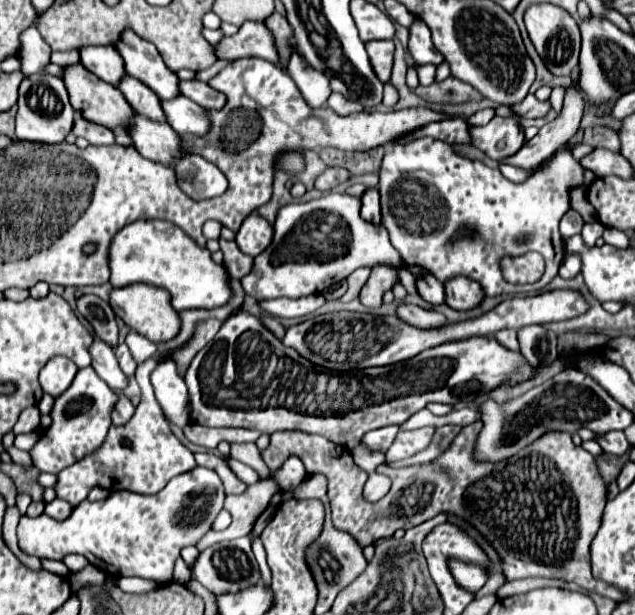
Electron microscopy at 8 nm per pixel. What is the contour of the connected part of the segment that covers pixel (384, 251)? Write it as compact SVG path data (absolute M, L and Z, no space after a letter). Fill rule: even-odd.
M328 194L322 196L320 200L310 200L306 204L288 204L278 210L276 222L274 222L274 240L262 252L260 256L254 258L254 268L248 276L242 278L242 288L248 296L256 300L274 300L274 298L304 298L310 294L320 294L326 286L340 282L348 278L356 268L360 266L376 266L376 264L398 264L400 254L394 250L390 244L390 238L386 234L384 226L376 226L370 222L364 222L360 218L360 198L354 198L350 194ZM328 220L328 234L334 240L340 250L340 236L344 238L344 248L346 250L342 256L334 256L330 260L316 260L308 258L302 254L300 246L296 246L294 240L314 240L312 236L320 228L320 224Z

